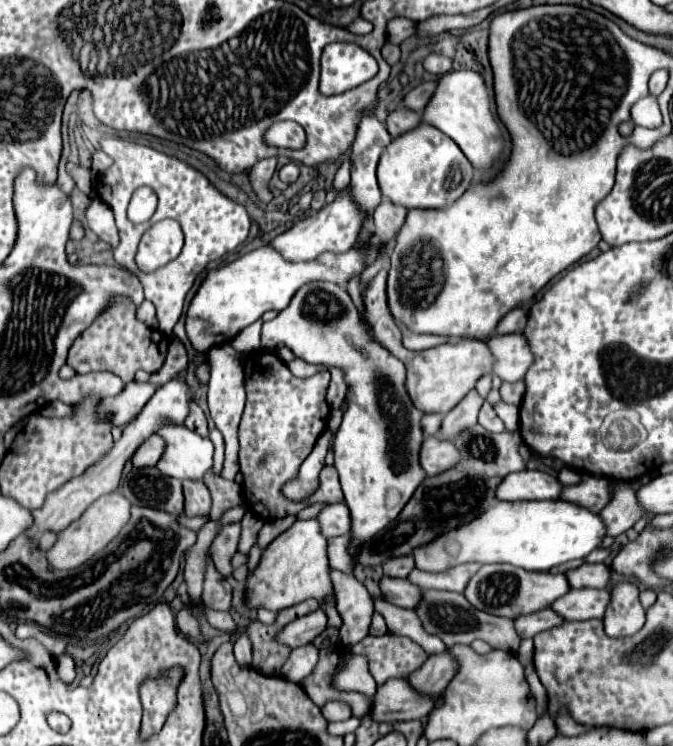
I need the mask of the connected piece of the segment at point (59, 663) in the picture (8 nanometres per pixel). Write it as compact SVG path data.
M60 655L56 657L56 669L58 669L58 675L66 681L66 683L72 683L76 679L76 665L74 665L74 659L70 655Z

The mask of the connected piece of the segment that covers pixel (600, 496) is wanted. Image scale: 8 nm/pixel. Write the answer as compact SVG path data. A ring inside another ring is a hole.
M586 475L578 485L562 485L562 487L564 491L560 493L560 499L572 501L580 507L588 507L592 513L600 513L610 503L608 481L604 477Z

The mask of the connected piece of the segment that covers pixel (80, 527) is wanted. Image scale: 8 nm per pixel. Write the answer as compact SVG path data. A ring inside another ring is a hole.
M120 493L102 495L96 503L92 503L92 507L88 507L88 511L84 511L84 515L80 519L76 519L76 523L70 523L68 529L58 533L52 549L46 551L48 565L58 571L60 569L76 569L82 563L86 563L88 559L92 559L92 555L102 551L120 533L120 529L128 523L130 507L132 505L128 503L128 499L124 499L124 495L120 495Z

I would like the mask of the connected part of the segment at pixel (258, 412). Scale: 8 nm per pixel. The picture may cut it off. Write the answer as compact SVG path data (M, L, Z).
M254 351L254 353L246 353L244 357L244 371L246 371L246 409L242 415L242 423L240 423L240 473L244 475L244 495L246 499L252 503L250 507L264 519L280 519L286 515L296 515L298 511L302 511L308 505L314 503L340 503L344 501L342 489L340 489L340 481L338 481L338 473L334 467L324 465L322 469L322 481L320 481L320 489L304 499L304 501L288 501L282 497L280 489L286 481L294 479L298 473L298 467L302 465L302 461L310 455L318 435L326 429L326 419L330 415L330 407L326 403L326 389L330 383L330 373L322 371L310 379L298 379L290 373L288 365L272 351Z

